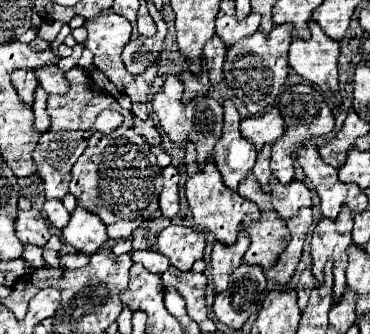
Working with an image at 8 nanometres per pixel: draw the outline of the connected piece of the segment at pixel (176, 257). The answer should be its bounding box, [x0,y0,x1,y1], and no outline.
[157,224,205,272]

